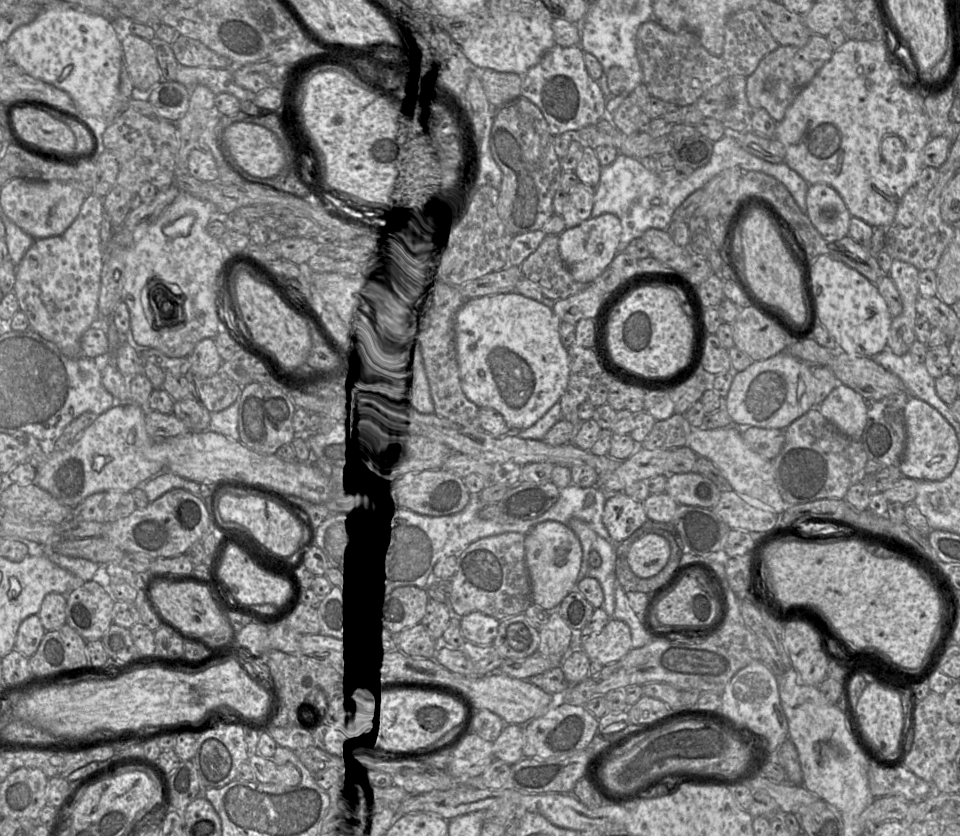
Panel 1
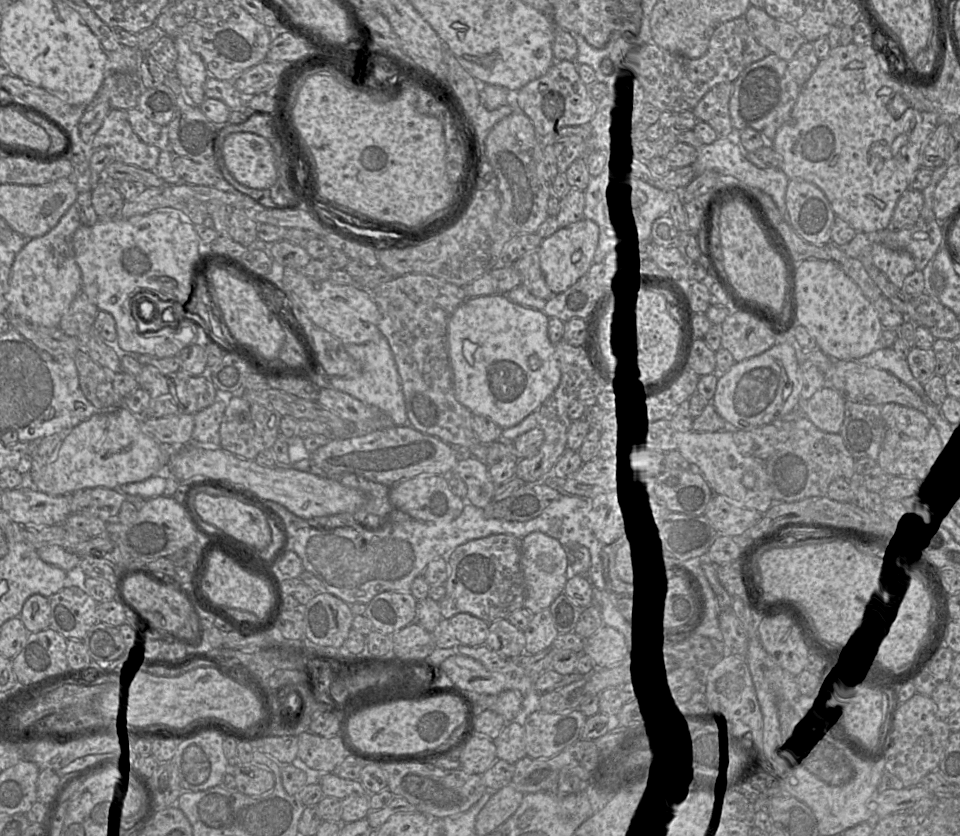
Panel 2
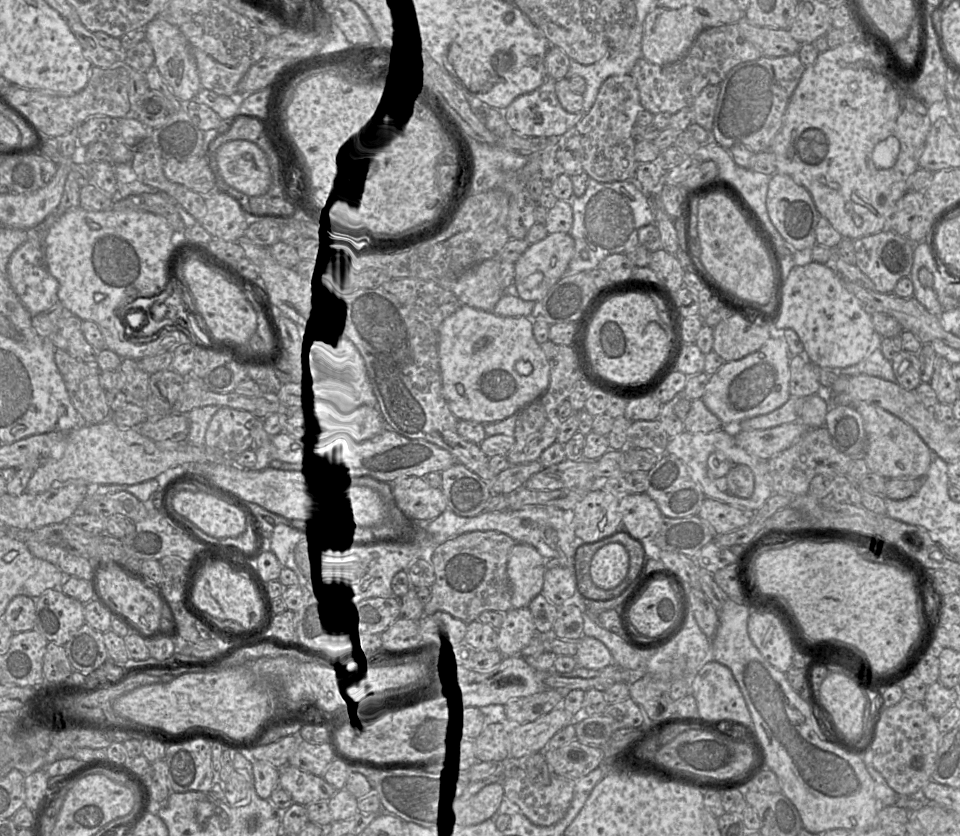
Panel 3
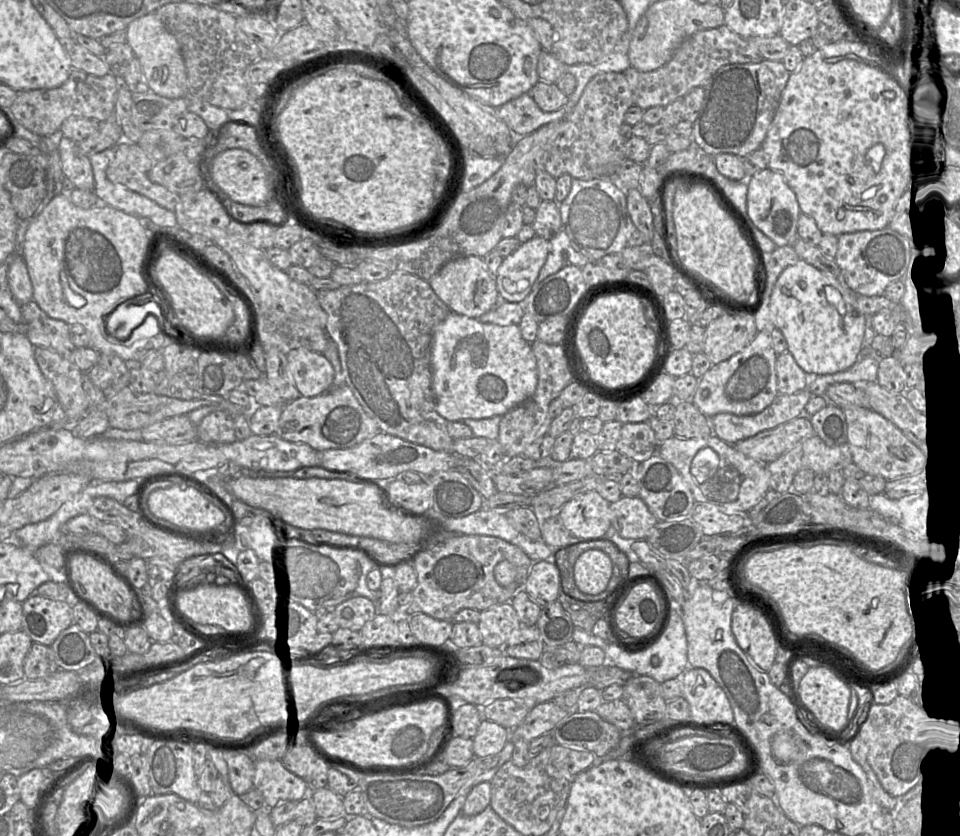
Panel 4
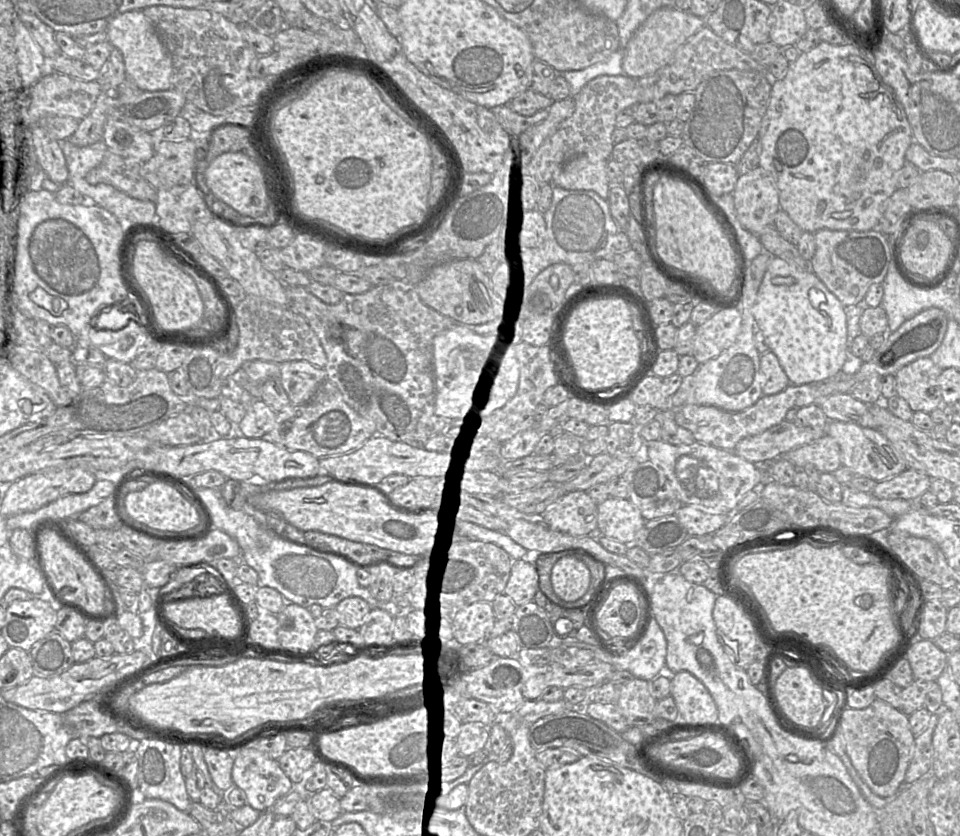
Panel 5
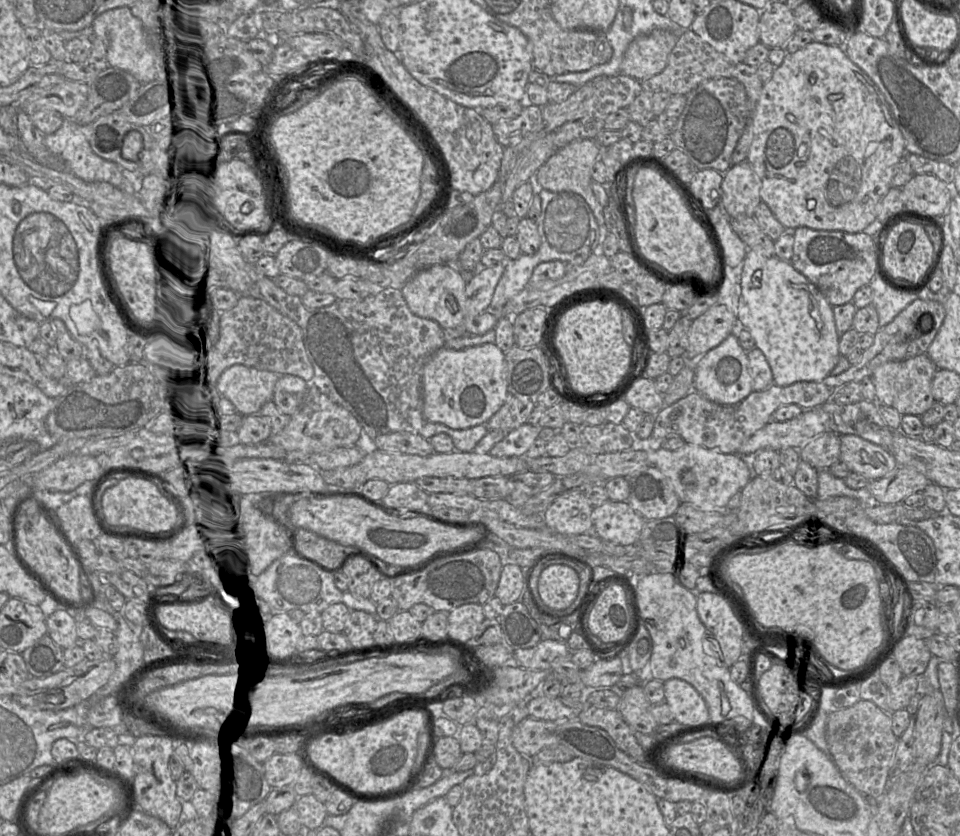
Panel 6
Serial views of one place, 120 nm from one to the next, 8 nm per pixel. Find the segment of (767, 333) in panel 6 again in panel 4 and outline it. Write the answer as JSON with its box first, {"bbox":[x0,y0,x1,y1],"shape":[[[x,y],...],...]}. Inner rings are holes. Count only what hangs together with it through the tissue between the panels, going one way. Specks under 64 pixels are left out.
{"bbox":[769,259,870,376],"shape":[[[800,259],[796,264],[785,268],[778,277],[770,296],[769,310],[771,326],[774,326],[775,328],[781,330],[787,341],[788,352],[793,355],[797,364],[805,371],[805,373],[808,374],[808,376],[830,375],[848,370],[849,368],[854,366],[854,364],[861,358],[861,346],[864,338],[865,326],[867,317],[870,316],[865,316],[857,309],[855,302],[855,293],[844,284],[842,276],[840,276],[840,278],[837,278],[835,276],[826,276],[816,267]]]}

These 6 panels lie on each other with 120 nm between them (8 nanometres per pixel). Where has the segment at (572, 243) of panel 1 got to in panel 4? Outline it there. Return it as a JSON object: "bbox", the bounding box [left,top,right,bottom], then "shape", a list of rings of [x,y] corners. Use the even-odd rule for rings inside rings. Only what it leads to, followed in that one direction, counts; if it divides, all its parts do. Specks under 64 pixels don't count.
{"bbox":[496,236,550,303],"shape":[[[535,236],[504,258],[496,279],[499,295],[507,302],[519,303],[531,293],[550,252],[550,241]]]}

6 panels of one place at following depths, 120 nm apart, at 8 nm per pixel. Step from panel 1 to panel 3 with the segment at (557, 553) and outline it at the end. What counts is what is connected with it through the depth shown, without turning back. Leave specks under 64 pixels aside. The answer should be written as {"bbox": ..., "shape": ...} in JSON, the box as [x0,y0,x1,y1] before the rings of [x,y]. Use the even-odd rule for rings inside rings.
{"bbox":[506,543,547,608],"shape":[[[524,543],[514,545],[508,555],[506,565],[512,608],[526,608],[534,597],[541,594],[546,570],[547,560],[533,546]]]}

